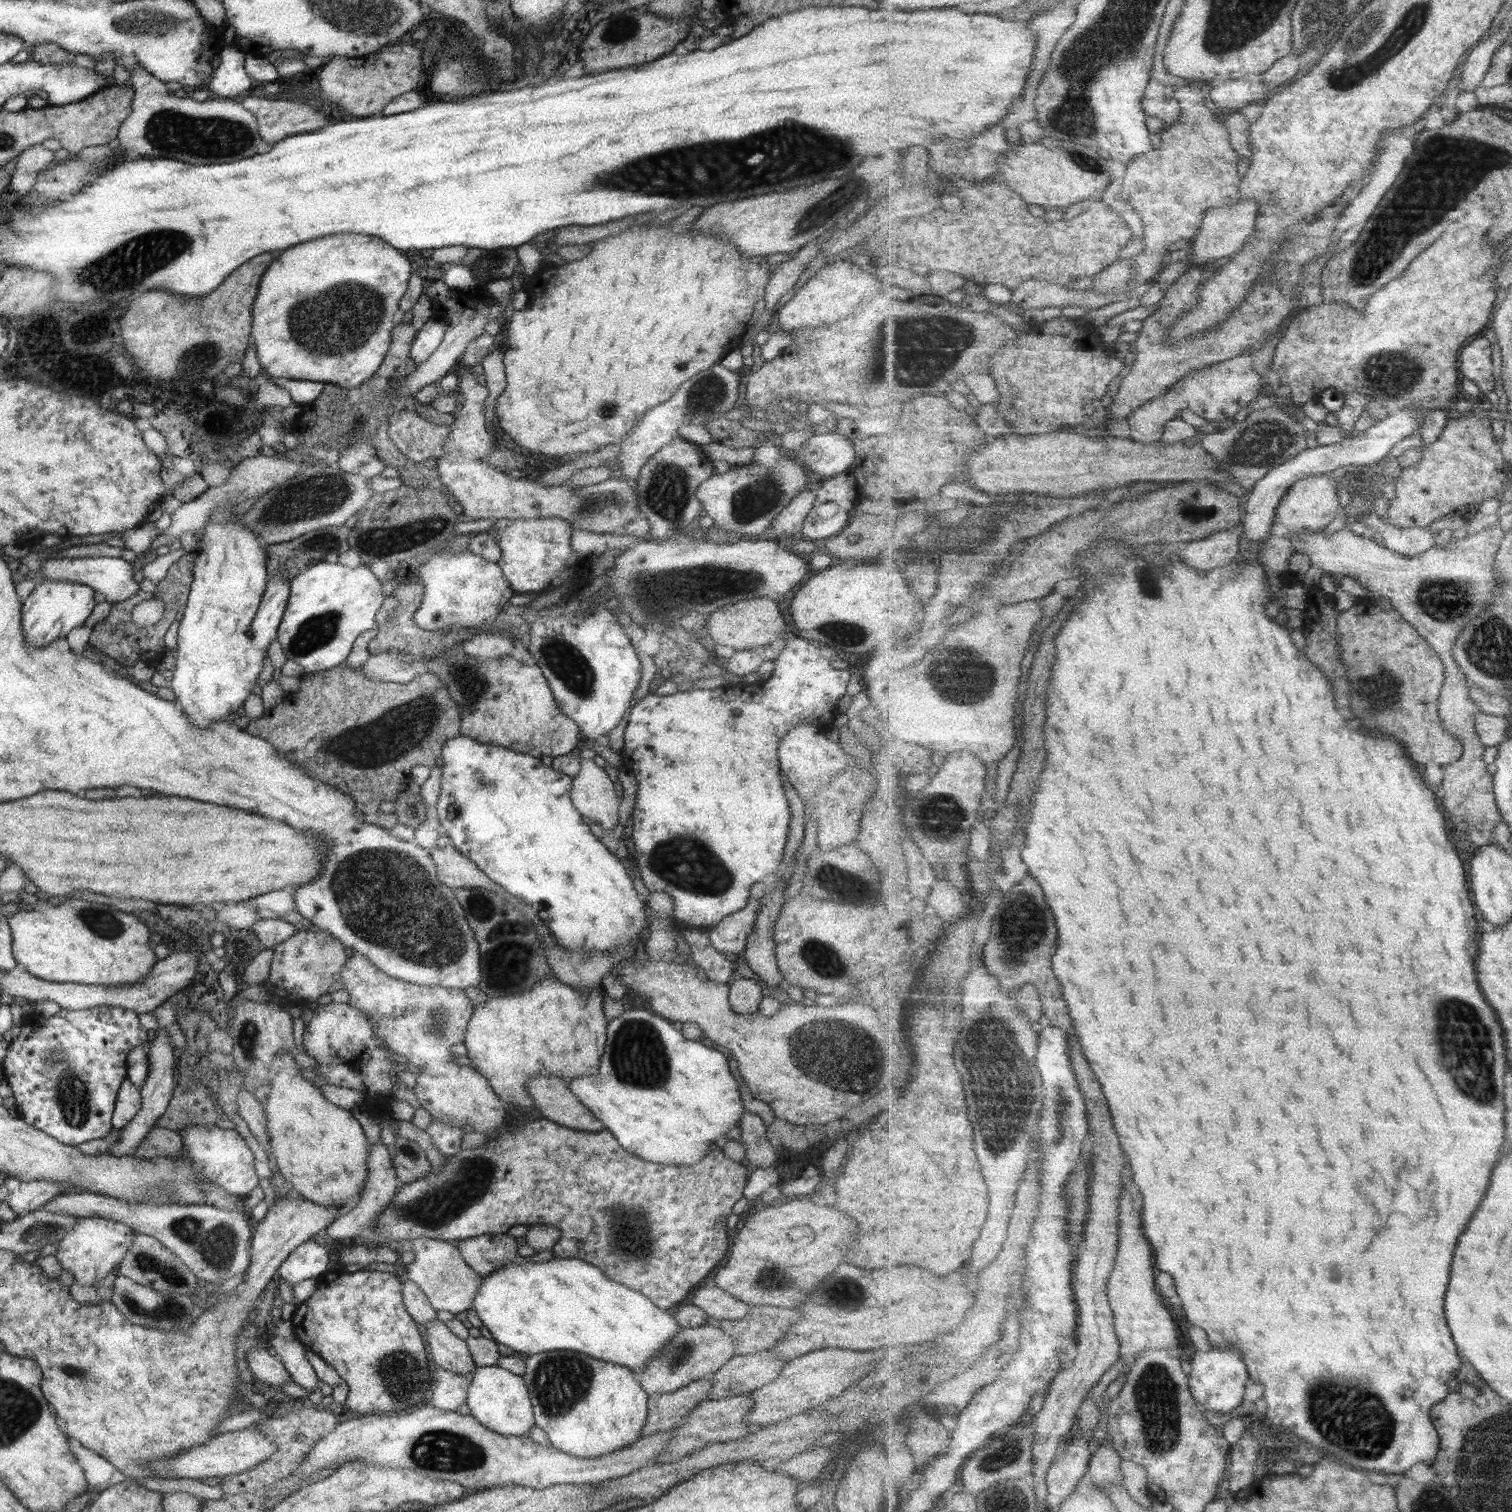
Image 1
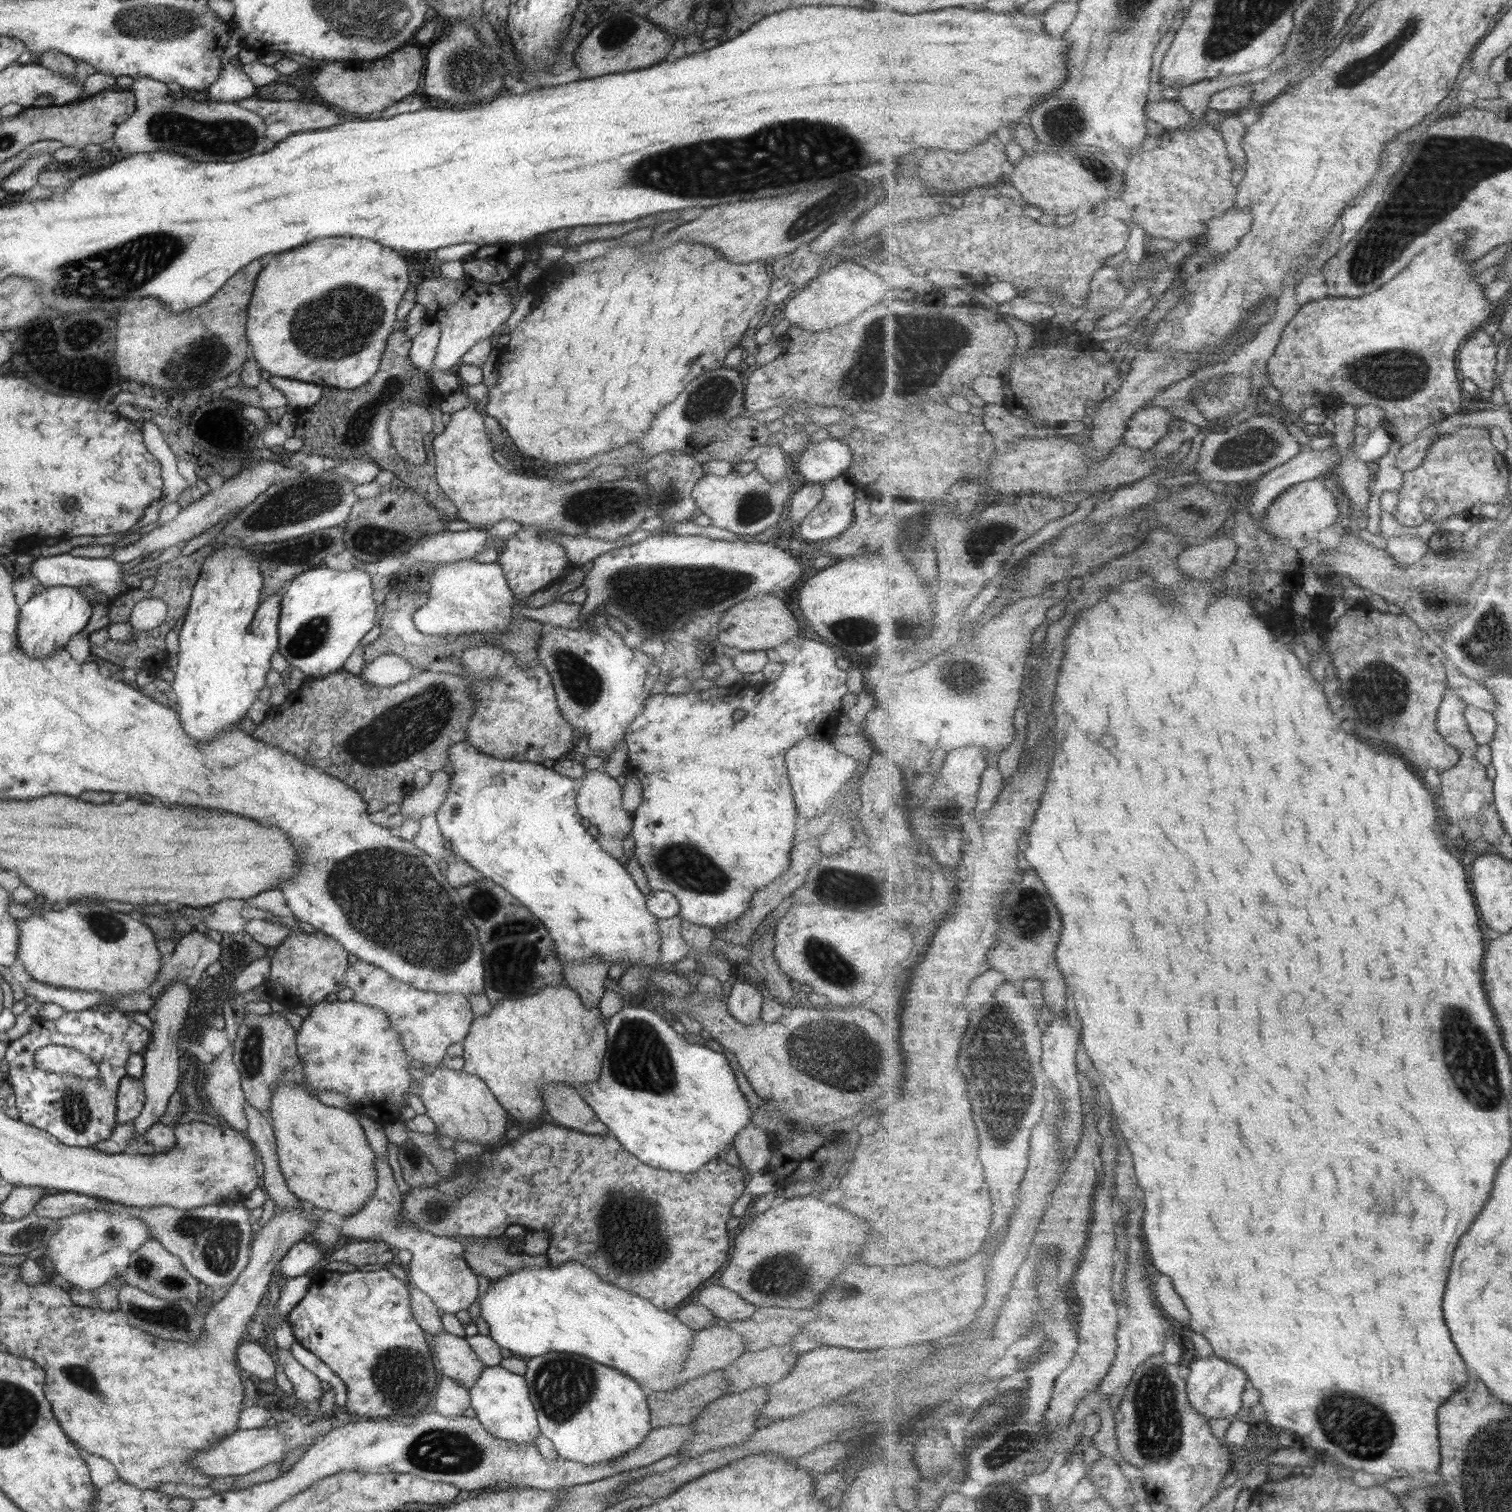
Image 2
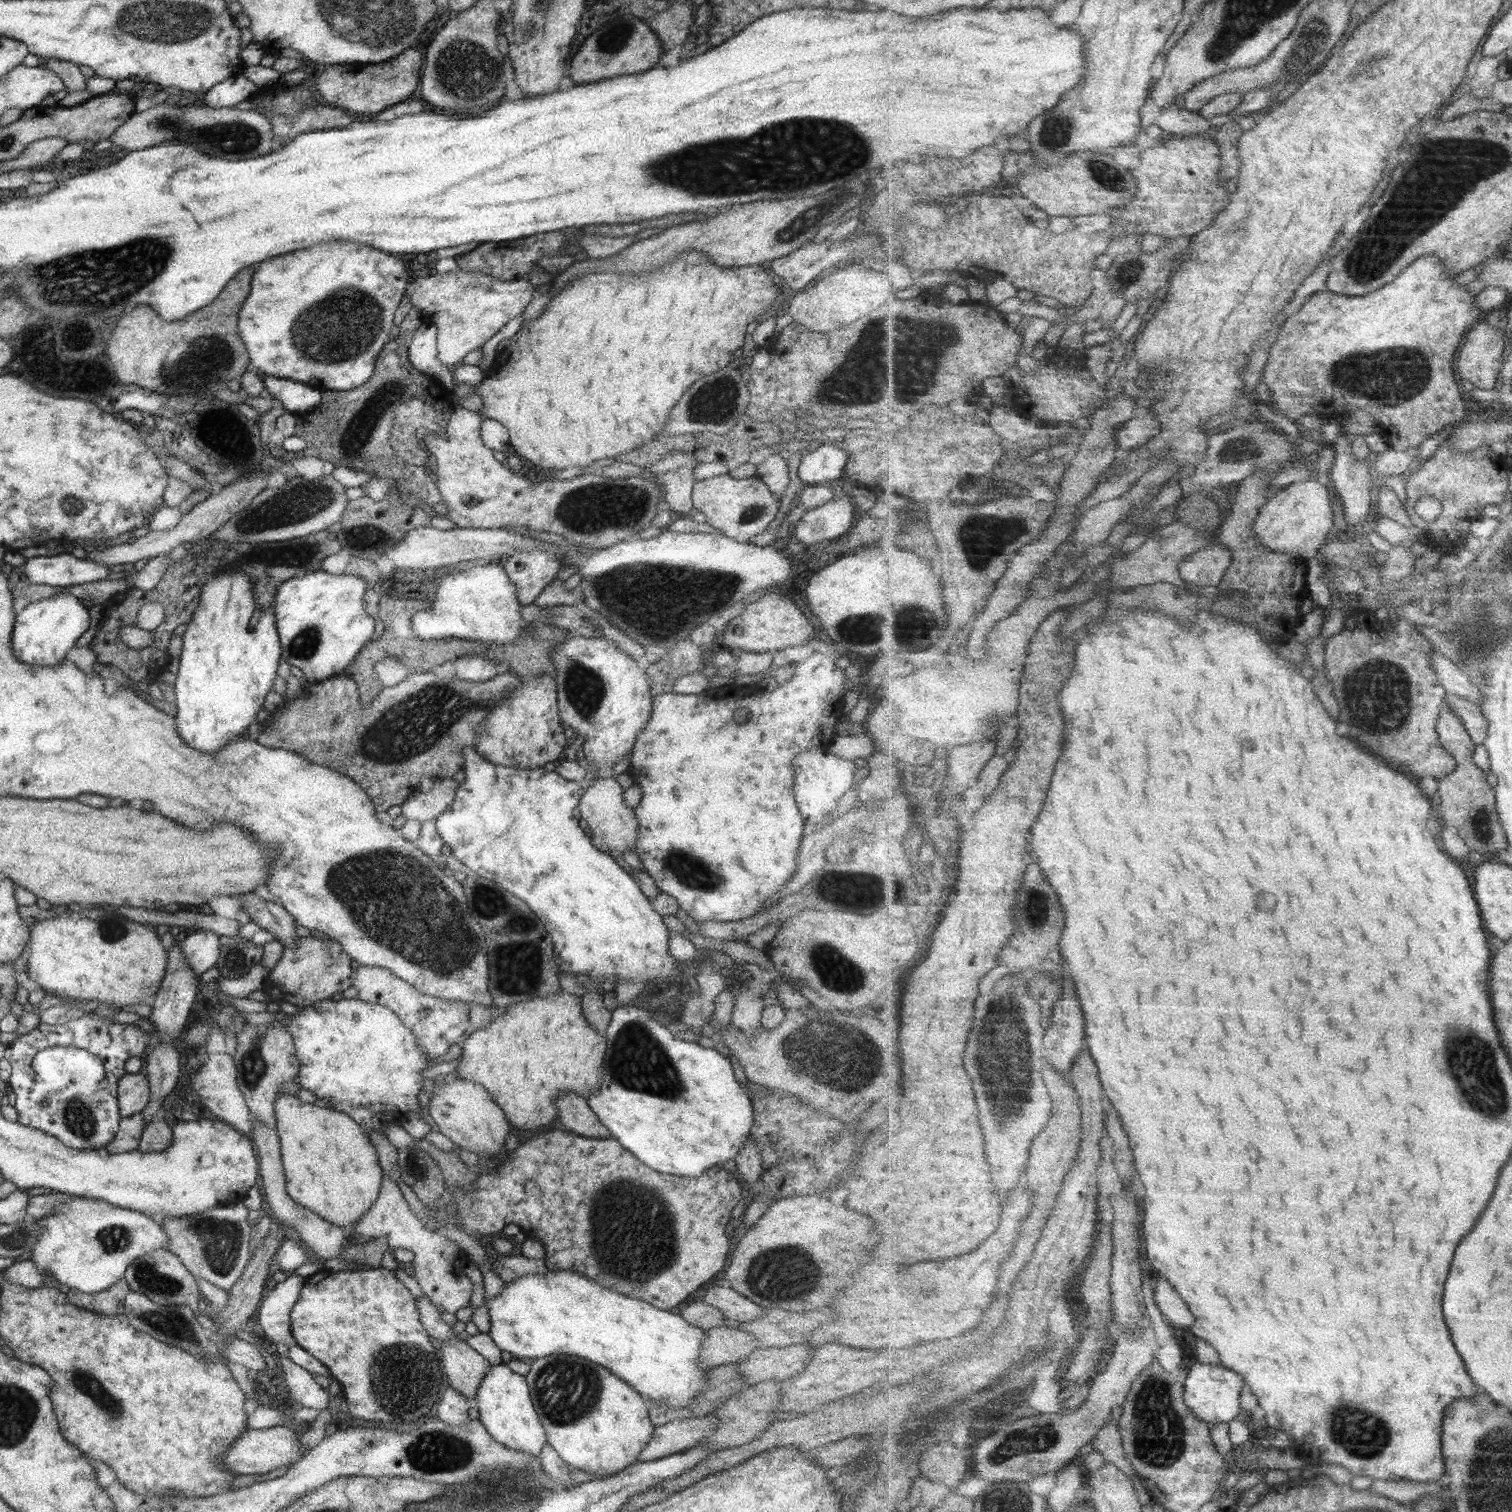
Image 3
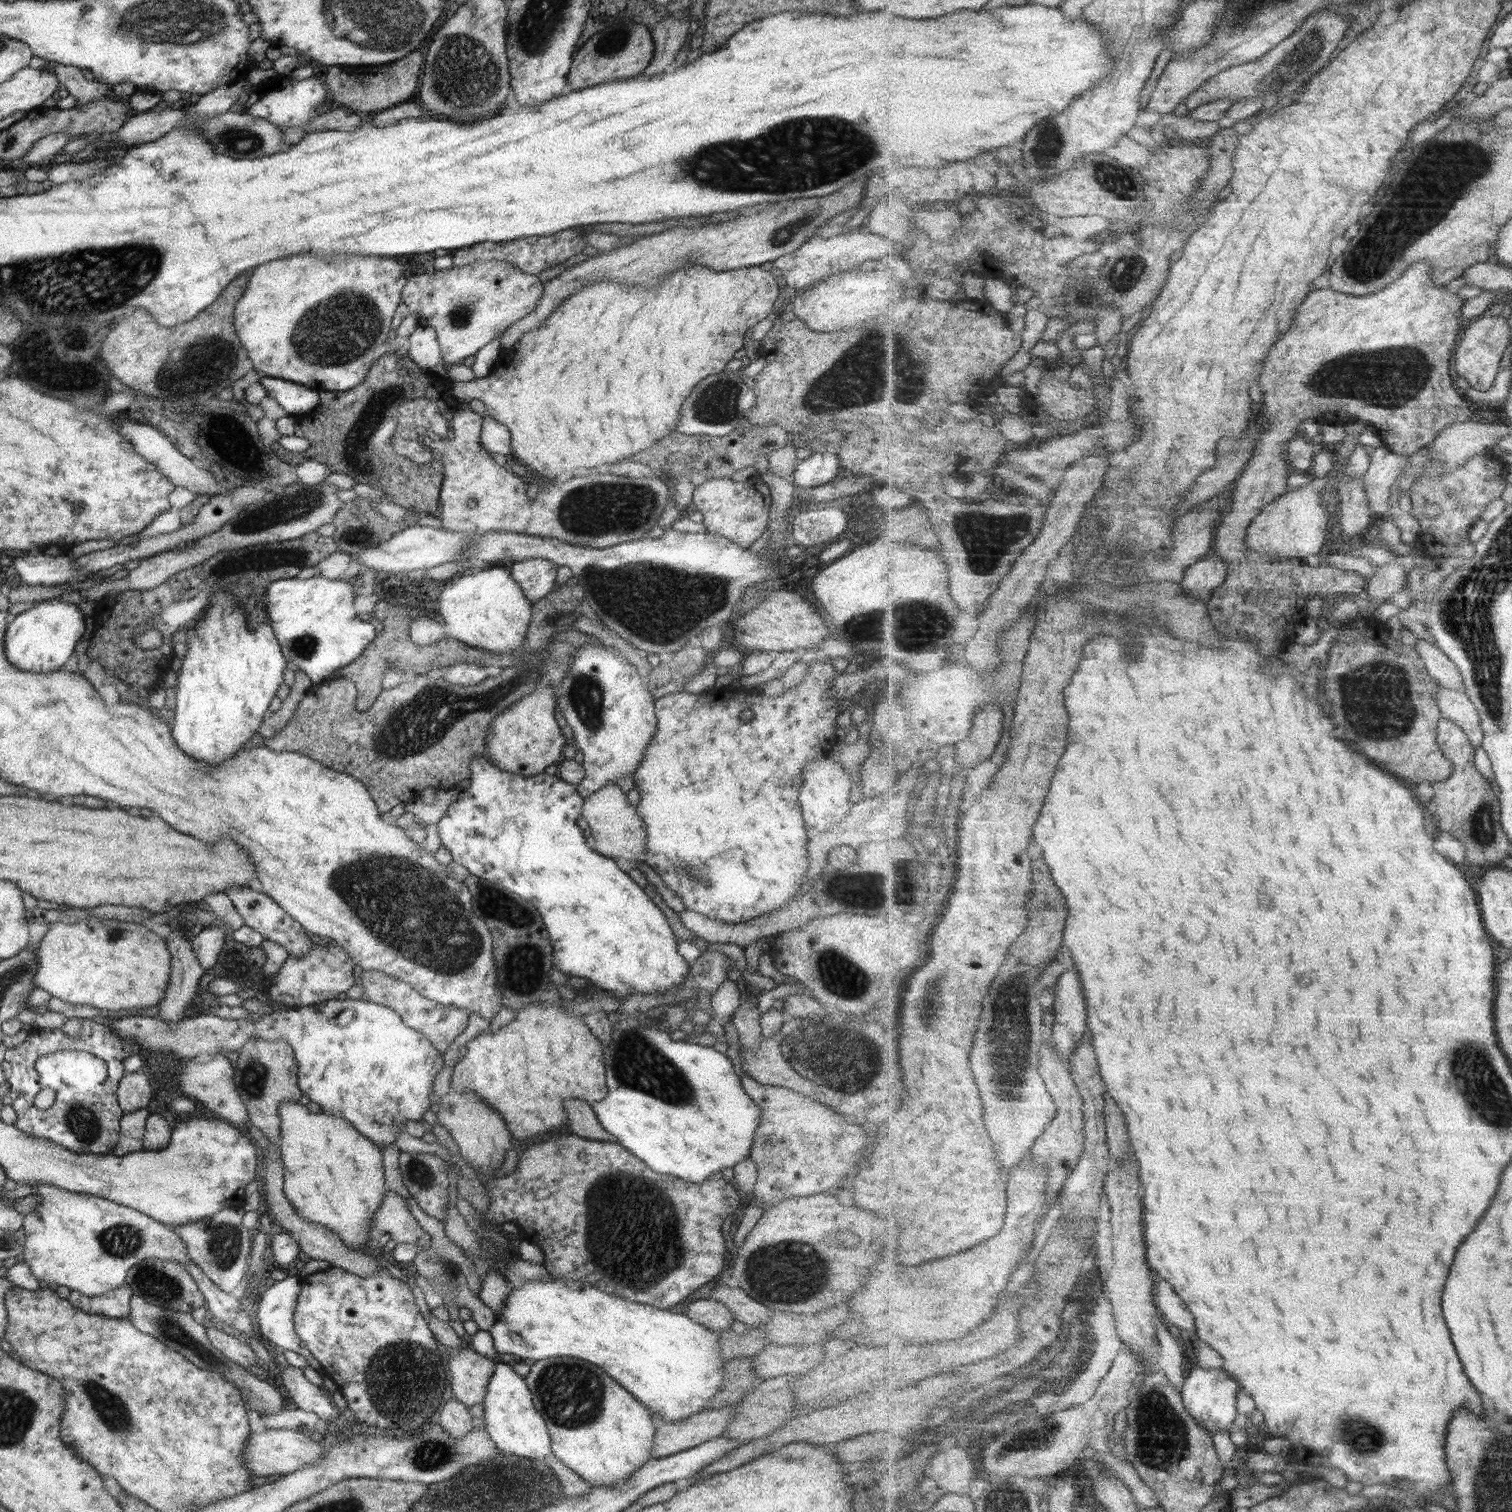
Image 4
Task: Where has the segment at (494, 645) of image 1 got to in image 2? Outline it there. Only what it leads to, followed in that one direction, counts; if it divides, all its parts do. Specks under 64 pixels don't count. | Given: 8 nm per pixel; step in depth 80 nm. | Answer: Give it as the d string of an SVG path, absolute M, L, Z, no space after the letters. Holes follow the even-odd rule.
M492 644L473 646L461 654L461 666L473 675L494 676L505 650Z

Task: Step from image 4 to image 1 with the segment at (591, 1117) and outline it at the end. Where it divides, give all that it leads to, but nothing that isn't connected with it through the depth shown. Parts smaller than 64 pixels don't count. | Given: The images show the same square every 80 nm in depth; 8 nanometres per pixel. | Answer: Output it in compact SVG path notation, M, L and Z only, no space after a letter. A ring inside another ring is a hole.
M541 1076L533 1080L530 1078L525 1080L523 1088L533 1098L535 1108L547 1120L573 1130L587 1132L603 1130L603 1123L585 1106L579 1104L577 1097L567 1088L566 1080L561 1077Z

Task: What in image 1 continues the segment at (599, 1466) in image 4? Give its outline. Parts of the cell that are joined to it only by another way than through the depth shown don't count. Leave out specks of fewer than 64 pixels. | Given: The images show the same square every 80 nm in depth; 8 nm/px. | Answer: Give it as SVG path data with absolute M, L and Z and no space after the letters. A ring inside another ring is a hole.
M567 1350L529 1355L524 1366L522 1379L528 1388L534 1426L543 1430L552 1447L559 1452L575 1458L595 1458L633 1444L640 1437L647 1419L648 1394L631 1370Z

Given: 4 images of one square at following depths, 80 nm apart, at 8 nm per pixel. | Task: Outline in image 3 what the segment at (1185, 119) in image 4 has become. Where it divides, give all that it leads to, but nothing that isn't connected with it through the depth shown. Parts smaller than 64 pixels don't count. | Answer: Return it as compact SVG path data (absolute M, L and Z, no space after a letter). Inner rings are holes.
M1174 103L1160 110L1154 123L1165 132L1166 137L1193 137L1204 133L1210 134L1216 130L1208 118L1199 112L1190 111L1185 107L1179 108Z

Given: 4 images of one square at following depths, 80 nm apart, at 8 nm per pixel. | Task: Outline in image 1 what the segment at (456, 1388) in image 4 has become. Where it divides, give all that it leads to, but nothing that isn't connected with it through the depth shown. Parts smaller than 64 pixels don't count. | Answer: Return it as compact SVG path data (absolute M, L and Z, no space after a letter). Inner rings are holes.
M436 1319L420 1329L426 1333L424 1344L429 1348L431 1361L439 1369L453 1374L472 1374L477 1368L466 1342L451 1333L443 1322Z

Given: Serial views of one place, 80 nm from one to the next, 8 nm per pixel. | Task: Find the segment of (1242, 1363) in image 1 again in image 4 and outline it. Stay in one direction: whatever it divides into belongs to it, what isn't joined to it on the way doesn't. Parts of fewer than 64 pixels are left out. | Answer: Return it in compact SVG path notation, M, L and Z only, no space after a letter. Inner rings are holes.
M1193 1368L1186 1377L1182 1390L1184 1405L1189 1414L1199 1425L1209 1429L1212 1433L1229 1430L1237 1418L1237 1396L1242 1390L1238 1379L1232 1377L1223 1368Z

